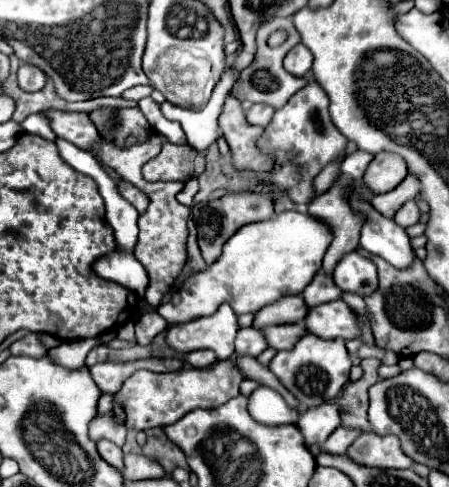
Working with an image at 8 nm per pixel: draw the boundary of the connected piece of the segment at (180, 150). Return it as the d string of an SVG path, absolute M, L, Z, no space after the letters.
M165 143L163 155L151 159L145 169L147 181L187 181L193 175L197 151L189 145Z

